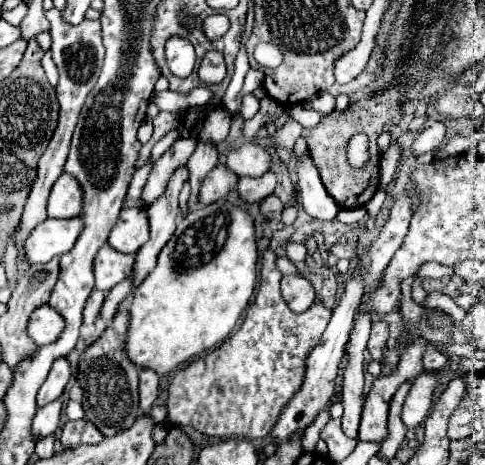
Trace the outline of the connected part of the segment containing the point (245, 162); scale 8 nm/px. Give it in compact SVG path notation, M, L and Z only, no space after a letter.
M249 141L241 145L239 149L233 149L227 153L225 165L235 171L239 177L259 177L271 167L271 155L267 149L257 145L255 141Z

